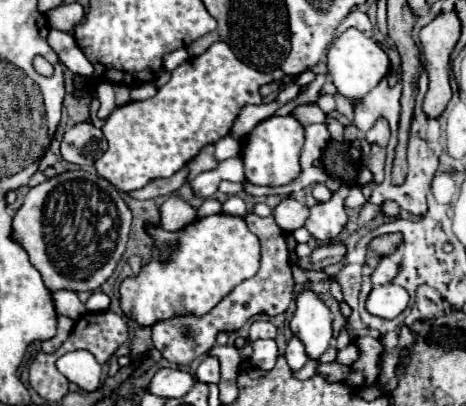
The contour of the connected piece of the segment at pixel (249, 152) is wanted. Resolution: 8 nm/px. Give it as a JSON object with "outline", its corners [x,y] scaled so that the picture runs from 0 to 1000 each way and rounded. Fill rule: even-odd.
{"outline":[[[584,283],[558,298],[519,342],[519,401],[528,441],[545,456],[614,456],[644,426],[644,377],[652,362],[652,313],[631,283]]]}

